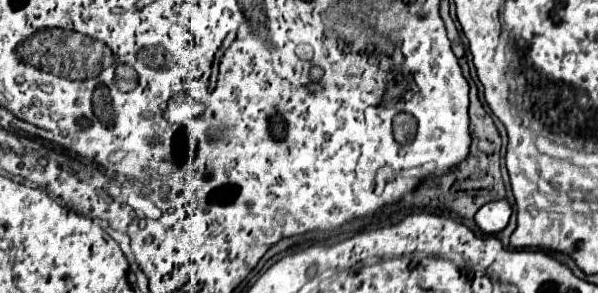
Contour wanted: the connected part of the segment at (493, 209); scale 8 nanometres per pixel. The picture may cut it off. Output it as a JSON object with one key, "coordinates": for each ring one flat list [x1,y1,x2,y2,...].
{"coordinates":[[497,200,497,202,489,202,489,204,481,206,479,212,475,214,475,222,485,234,497,234,507,226,509,216,511,216,509,202]]}

